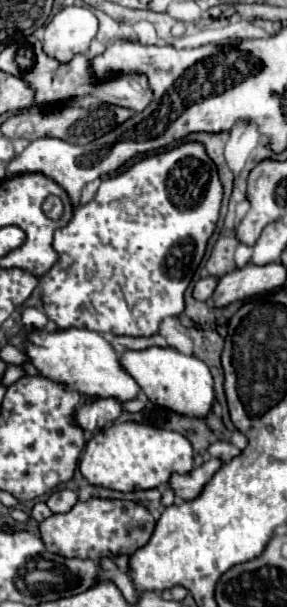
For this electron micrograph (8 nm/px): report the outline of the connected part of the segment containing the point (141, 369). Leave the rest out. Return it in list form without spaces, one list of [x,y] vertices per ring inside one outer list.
[[[146,348],[128,350],[120,356],[126,372],[138,382],[148,400],[188,418],[206,418],[214,406],[214,384],[208,366],[196,356],[180,354],[174,348]]]

